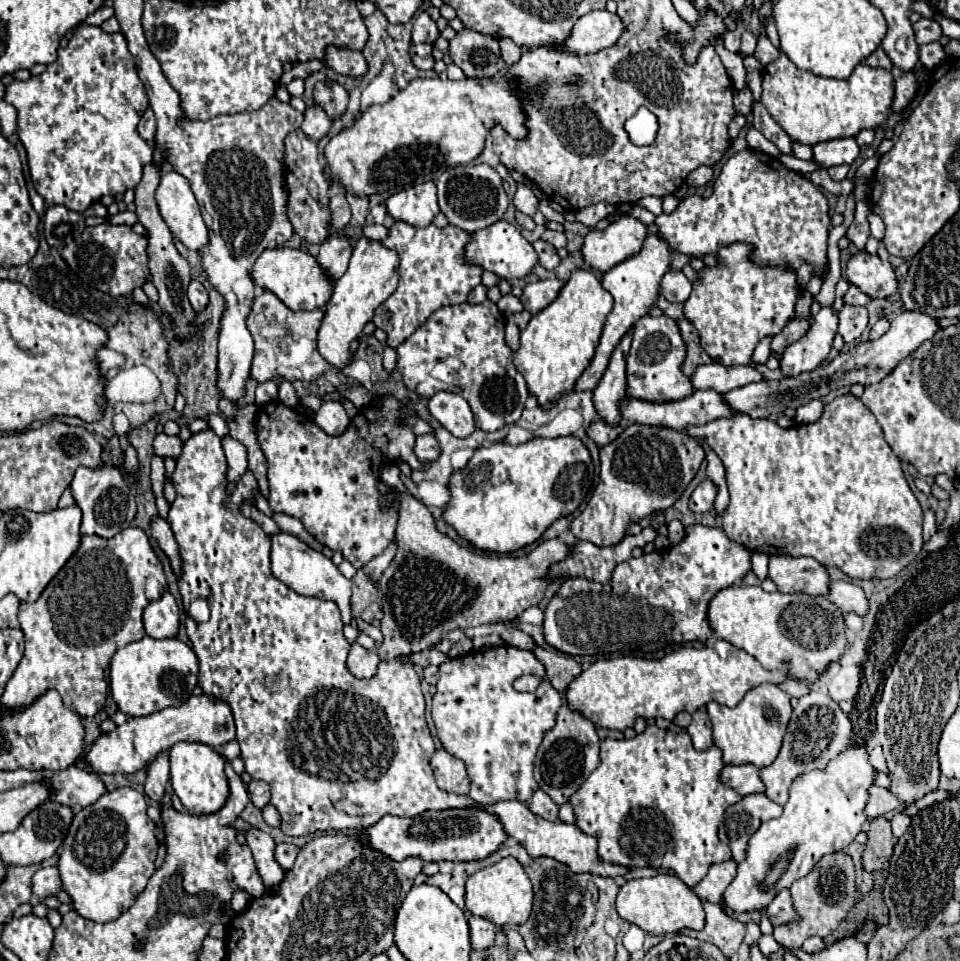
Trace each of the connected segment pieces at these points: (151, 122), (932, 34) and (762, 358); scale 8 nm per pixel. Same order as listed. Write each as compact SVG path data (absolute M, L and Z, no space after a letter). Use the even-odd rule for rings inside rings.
M146 109L146 113L142 115L142 119L140 119L140 123L138 123L138 133L140 133L142 139L146 139L148 143L152 143L154 131L156 131L156 119L154 119L154 113L152 113L152 109Z
M920 19L912 27L914 27L914 35L916 35L918 45L926 45L926 43L938 41L942 37L942 29L934 19Z
M770 337L762 339L760 345L754 349L754 355L752 355L752 365L766 365L766 361L770 359Z

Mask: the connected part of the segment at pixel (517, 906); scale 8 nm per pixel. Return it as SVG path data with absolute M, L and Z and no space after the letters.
M504 857L502 861L472 873L466 881L466 907L472 915L492 921L496 927L504 925L524 925L532 911L532 883L524 867L514 857Z

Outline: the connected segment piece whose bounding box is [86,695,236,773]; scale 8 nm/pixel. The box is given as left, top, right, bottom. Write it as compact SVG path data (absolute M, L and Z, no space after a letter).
M192 695L180 707L168 707L148 717L132 717L122 727L116 727L110 735L100 735L98 741L88 751L86 761L98 773L134 773L138 769L146 769L146 765L160 753L168 751L174 743L180 741L196 741L210 747L222 747L224 743L236 737L232 709L226 701L208 697L208 695Z

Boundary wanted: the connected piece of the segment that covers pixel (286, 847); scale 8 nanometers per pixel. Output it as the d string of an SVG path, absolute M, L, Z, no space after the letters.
M280 843L276 847L276 859L278 859L278 863L282 865L284 871L288 871L294 865L296 855L298 855L298 847L292 845L292 843Z

